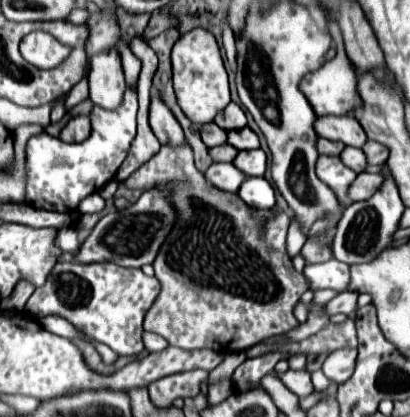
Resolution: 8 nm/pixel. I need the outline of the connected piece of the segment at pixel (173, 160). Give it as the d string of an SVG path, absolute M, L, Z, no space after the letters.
M161 146L160 151L147 163L142 164L136 172L132 172L124 186L152 190L160 186L170 186L172 196L170 202L176 208L176 224L160 246L160 252L154 260L156 278L162 284L162 292L148 310L144 318L144 330L164 336L172 346L184 350L196 348L210 348L222 354L248 350L250 346L258 344L264 338L288 332L290 328L298 326L292 310L300 300L300 294L308 290L308 280L304 274L298 274L292 266L292 260L286 254L286 230L290 218L284 212L276 212L272 220L268 220L266 236L260 240L260 228L256 220L252 220L252 208L244 204L236 194L222 192L206 182L206 178L196 170L190 146L173 147Z

